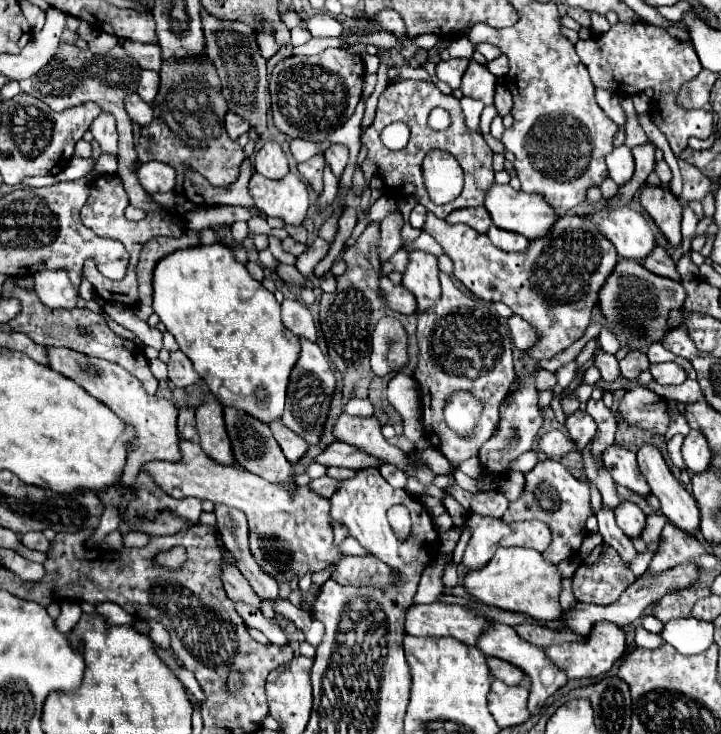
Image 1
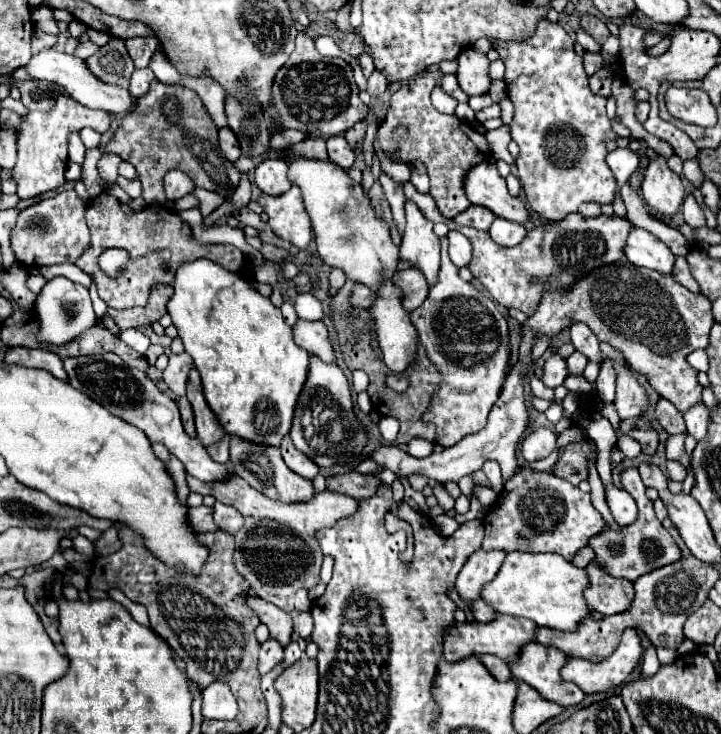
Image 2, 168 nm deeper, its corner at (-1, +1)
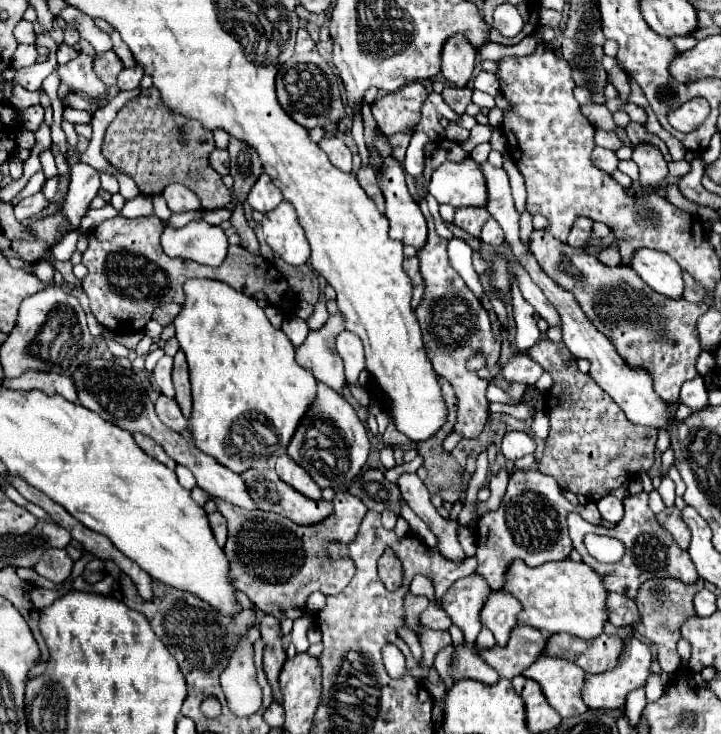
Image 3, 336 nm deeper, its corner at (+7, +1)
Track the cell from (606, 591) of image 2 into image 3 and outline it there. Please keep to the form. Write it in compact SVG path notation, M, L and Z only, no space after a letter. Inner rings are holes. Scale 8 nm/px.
M615 592L609 594L609 598L607 598L607 614L609 614L609 622L619 628L635 626L639 622L637 604Z

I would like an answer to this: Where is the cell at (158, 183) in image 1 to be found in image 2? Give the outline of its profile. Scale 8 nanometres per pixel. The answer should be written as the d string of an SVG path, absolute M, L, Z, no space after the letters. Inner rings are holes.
M169 170L163 178L163 186L165 186L165 194L167 194L167 200L177 200L185 194L189 194L193 190L193 182L187 174L179 172L179 170Z

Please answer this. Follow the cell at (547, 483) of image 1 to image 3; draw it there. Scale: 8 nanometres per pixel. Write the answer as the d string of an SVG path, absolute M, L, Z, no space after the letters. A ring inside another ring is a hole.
M537 468L515 470L509 478L503 506L495 514L487 514L483 522L477 522L477 574L485 578L491 590L501 590L505 584L507 568L513 560L523 560L527 566L537 568L551 560L563 560L573 550L567 534L567 514L577 512L587 522L600 525L602 517L592 501L575 508L563 494L555 478L541 474Z

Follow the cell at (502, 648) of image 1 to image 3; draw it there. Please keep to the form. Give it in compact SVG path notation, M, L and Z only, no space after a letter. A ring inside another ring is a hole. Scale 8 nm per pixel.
M543 656L539 662L527 668L523 676L541 684L545 698L563 718L579 716L589 710L583 702L585 674L579 670L579 666L561 658Z

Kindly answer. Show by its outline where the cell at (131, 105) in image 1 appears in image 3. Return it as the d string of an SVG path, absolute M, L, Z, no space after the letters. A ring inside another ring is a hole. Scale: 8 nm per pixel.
M79 54L75 60L71 60L67 66L57 66L59 78L61 78L61 86L59 92L63 92L63 96L73 90L79 92L87 98L99 100L107 96L107 86L103 82L99 82L97 74L93 72L93 56L87 54Z

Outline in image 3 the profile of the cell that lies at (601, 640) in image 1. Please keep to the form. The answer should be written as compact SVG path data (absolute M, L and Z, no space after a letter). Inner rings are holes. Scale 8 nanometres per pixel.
M631 638L629 644L623 648L623 658L619 658L619 666L607 674L595 674L595 676L585 676L587 686L583 692L583 700L587 700L587 706L591 710L623 710L627 694L635 688L643 688L647 684L647 678L651 674L651 662L653 662L653 652L649 646L645 646L639 638Z

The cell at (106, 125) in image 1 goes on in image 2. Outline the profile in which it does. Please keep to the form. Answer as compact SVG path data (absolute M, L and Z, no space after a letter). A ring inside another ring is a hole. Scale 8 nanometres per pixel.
M105 152L105 154L101 156L99 164L97 164L101 178L103 178L105 182L113 184L113 182L117 180L117 168L119 168L119 164L121 164L121 162L123 162L123 160L121 160L121 156L119 156L119 154Z

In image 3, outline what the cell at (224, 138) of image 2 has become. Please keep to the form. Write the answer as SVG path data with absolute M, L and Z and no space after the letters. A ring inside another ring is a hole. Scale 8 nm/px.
M215 150L213 154L211 154L211 166L221 174L221 176L225 176L225 174L229 174L229 154L227 154L227 150Z

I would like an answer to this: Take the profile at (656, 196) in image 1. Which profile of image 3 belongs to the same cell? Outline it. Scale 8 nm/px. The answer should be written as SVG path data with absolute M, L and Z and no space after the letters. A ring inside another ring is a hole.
M637 144L633 148L631 160L639 166L639 182L645 188L653 188L669 174L667 162L663 160L659 148L653 144Z

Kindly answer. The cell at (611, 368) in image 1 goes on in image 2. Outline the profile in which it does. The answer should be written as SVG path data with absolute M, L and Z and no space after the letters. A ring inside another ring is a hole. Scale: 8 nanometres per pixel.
M571 324L569 326L569 334L571 334L571 342L575 346L575 350L579 350L589 362L597 362L601 364L601 350L599 350L599 340L595 338L595 334L585 326L585 324Z

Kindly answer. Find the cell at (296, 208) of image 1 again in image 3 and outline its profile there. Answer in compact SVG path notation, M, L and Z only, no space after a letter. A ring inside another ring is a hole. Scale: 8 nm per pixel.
M281 202L271 214L263 218L265 242L271 250L291 266L303 266L309 260L309 246L303 234L303 228L297 222L295 210Z

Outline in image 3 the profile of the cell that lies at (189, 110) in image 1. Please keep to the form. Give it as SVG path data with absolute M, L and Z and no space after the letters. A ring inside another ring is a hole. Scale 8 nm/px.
M155 88L143 90L139 98L129 100L109 124L103 140L103 156L121 172L131 176L145 196L161 194L169 184L183 184L193 190L205 210L215 210L231 204L231 190L225 188L221 176L209 166L209 156L215 150L215 140L199 122L171 114L159 102Z

